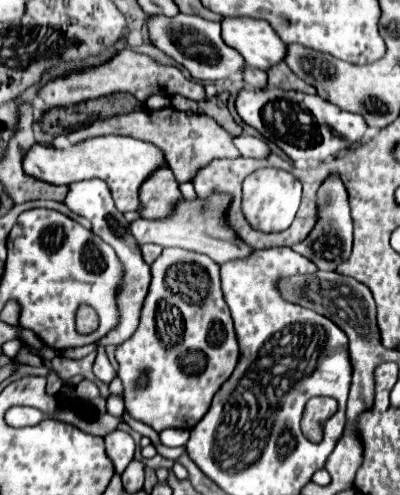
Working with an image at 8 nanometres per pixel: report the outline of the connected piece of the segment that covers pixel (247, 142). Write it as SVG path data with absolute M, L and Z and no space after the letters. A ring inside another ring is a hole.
M255 131L254 136L238 136L238 138L234 138L236 140L236 148L240 150L240 154L242 156L250 156L250 158L266 158L268 154L272 154L272 150L270 150L270 146L264 142L264 140L260 140L263 138L258 131Z

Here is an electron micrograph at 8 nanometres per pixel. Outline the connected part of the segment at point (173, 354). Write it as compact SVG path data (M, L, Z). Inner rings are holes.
M164 248L162 254L152 264L152 282L150 292L144 300L140 326L134 336L116 348L116 360L120 364L118 376L124 384L124 400L126 412L156 432L164 428L194 428L200 418L208 412L212 396L220 390L220 386L230 378L238 364L240 348L236 340L236 332L232 326L228 304L224 302L224 294L220 288L220 266L206 254L182 250L182 248ZM140 372L148 372L148 386L136 388L136 380Z

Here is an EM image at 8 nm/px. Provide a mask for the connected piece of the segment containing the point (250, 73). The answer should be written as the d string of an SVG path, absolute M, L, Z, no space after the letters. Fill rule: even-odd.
M246 66L242 72L244 82L248 84L248 88L266 88L268 86L268 76L266 72L260 72L258 68L250 68Z

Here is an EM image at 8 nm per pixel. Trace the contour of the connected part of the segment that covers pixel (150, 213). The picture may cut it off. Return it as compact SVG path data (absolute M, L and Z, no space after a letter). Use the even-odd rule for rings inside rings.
M160 168L160 172L154 172L152 178L148 178L140 188L140 202L144 204L140 214L142 218L164 220L174 214L182 200L184 196L176 184L174 174L168 168Z

